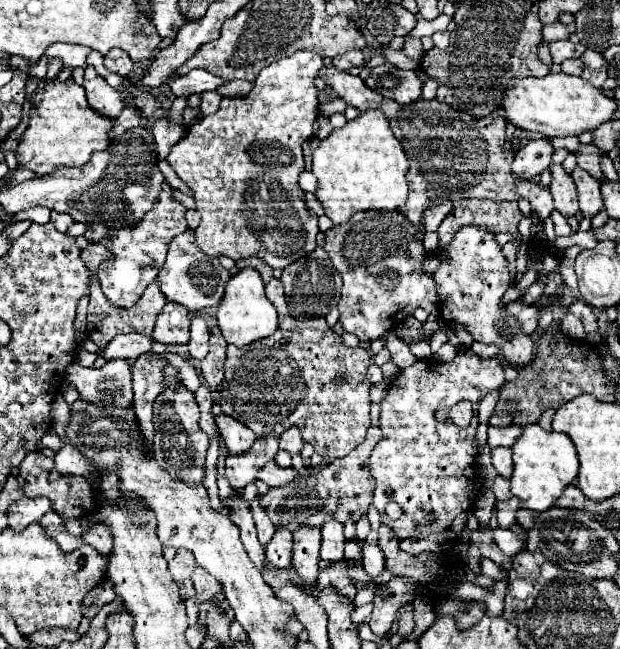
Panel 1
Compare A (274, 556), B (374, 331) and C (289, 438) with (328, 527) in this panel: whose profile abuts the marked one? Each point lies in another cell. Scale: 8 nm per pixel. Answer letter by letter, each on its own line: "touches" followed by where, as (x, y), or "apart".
A: apart
B: apart
C: apart

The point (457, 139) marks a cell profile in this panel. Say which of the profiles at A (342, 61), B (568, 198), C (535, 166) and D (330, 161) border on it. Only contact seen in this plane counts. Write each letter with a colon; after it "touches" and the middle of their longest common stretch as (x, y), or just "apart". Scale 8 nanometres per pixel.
A: touches (338, 69)
B: touches (552, 197)
C: touches (518, 175)
D: touches (401, 147)

